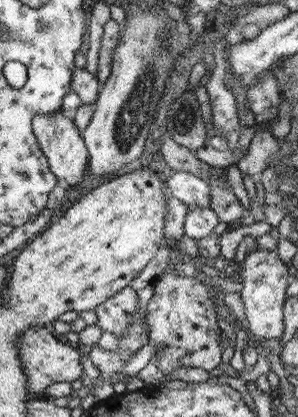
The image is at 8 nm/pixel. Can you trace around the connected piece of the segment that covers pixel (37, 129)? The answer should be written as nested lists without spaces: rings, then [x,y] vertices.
[[[62,113],[36,114],[32,116],[31,131],[38,142],[47,166],[54,178],[66,187],[74,186],[88,174],[88,154],[84,147],[81,134],[72,120]]]

